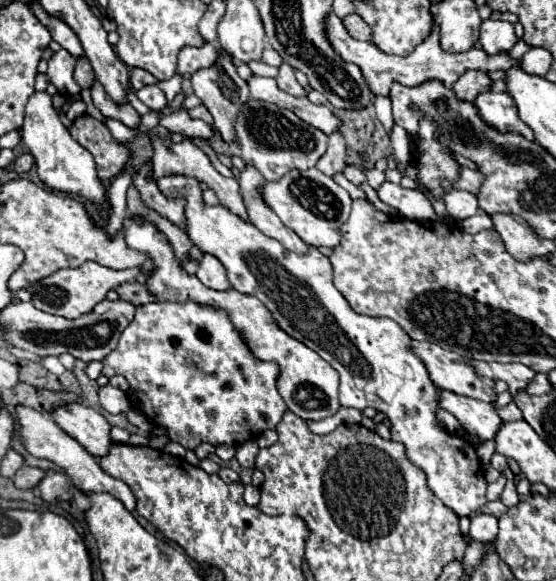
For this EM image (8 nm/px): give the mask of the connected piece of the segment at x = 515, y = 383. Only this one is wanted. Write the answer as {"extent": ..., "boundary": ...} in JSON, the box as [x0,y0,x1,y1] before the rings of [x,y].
{"extent":[467,360,535,396],"boundary":[[[467,360],[479,376],[491,378],[491,380],[505,380],[509,384],[509,392],[515,396],[515,392],[523,390],[535,372],[519,362],[513,364],[501,364],[501,362],[481,362],[481,360]]]}

